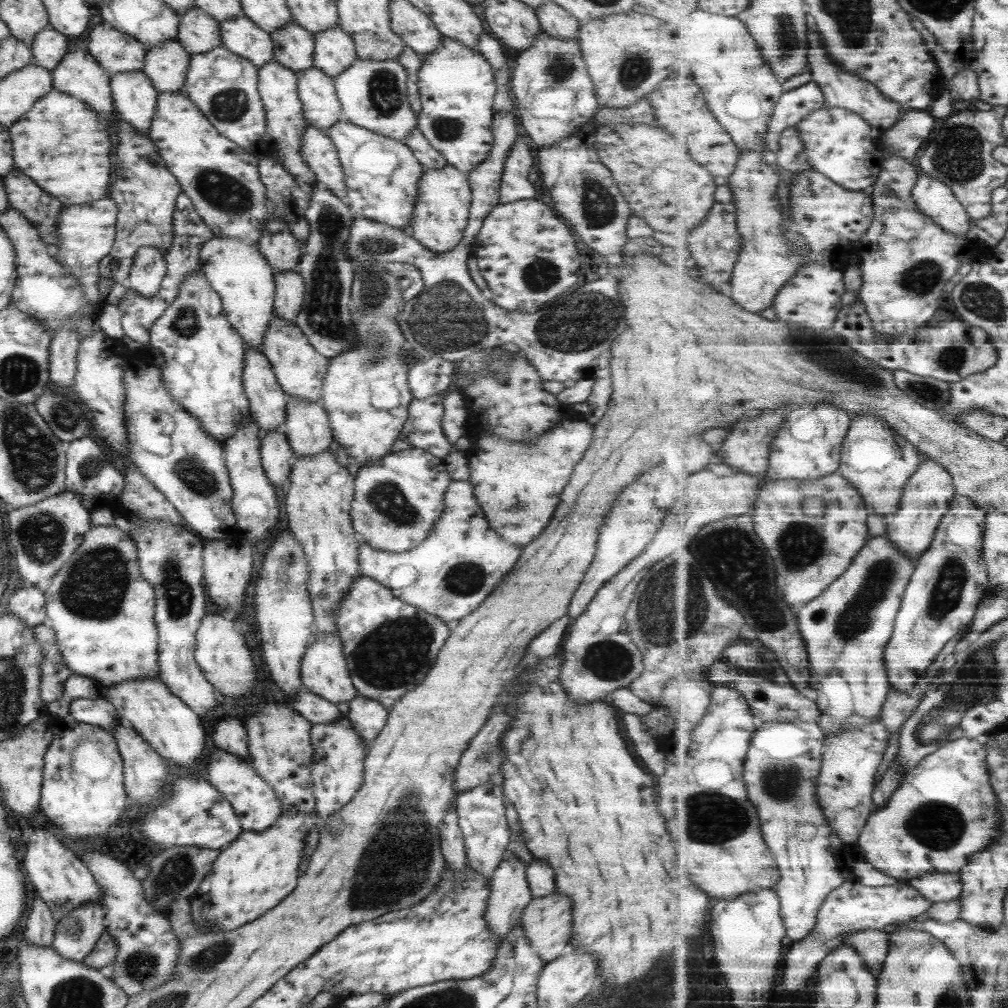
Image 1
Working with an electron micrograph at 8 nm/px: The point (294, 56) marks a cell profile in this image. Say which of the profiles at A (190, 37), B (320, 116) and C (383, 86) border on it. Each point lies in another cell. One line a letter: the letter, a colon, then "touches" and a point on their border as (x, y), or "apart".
A: apart
B: touches (304, 69)
C: apart

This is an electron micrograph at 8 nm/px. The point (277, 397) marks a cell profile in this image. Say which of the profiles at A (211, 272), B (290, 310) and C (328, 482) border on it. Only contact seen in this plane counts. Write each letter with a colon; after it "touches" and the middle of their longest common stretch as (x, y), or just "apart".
A: touches (252, 347)
B: apart
C: apart

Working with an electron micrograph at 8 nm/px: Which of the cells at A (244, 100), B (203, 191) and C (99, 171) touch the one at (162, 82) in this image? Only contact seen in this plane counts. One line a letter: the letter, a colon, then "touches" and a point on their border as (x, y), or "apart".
A: touches (185, 72)
B: touches (169, 91)
C: apart

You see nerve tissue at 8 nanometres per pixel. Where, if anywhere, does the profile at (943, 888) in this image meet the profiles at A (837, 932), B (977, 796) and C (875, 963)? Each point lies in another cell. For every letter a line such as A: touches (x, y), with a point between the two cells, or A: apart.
A: touches (921, 893)
B: touches (935, 871)
C: apart

